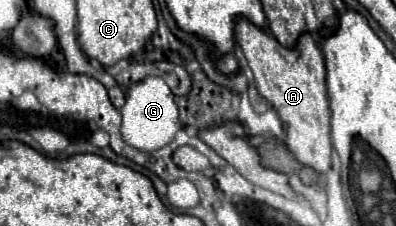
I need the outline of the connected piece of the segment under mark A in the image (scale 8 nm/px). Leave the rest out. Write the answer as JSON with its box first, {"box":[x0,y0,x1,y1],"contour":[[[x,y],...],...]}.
{"box":[236,20,332,174],"contour":[[[238,20],[236,42],[242,48],[256,78],[256,90],[266,102],[272,104],[282,124],[286,126],[288,150],[302,166],[326,174],[332,168],[330,106],[326,94],[326,64],[314,36],[302,34],[298,46],[294,50],[288,50],[266,30],[250,24],[248,20]]]}

